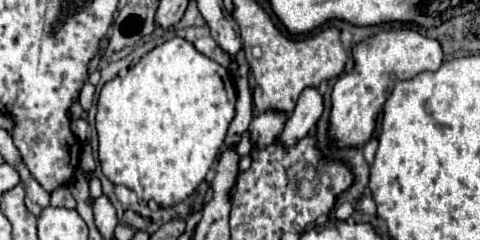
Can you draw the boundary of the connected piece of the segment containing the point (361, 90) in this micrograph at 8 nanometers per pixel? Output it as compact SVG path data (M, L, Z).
M387 28L373 36L371 46L359 42L353 48L355 66L351 72L337 78L331 94L331 130L339 146L363 146L373 130L377 116L383 112L385 100L391 96L395 80L411 80L421 72L439 70L443 62L443 48L439 40L427 38L413 28Z

